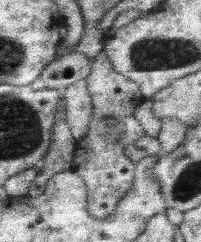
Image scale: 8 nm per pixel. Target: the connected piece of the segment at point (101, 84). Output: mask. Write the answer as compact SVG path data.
M103 49L92 61L92 70L85 78L87 88L92 100L92 119L89 124L87 134L75 141L74 159L72 170L78 173L85 182L88 189L88 210L94 219L106 219L110 214L114 214L118 202L129 193L133 187L134 177L136 177L136 167L130 158L124 154L126 146L136 142L145 136L145 131L141 127L140 121L136 118L136 109L148 98L142 95L140 84L134 83L130 78L126 78L121 72L118 72L106 55Z

